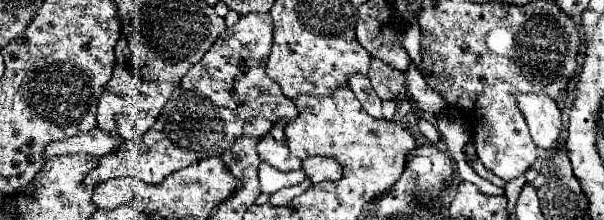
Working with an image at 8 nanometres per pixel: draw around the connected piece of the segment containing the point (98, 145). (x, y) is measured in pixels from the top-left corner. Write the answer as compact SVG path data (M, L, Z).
M98 126L90 132L84 132L80 136L72 136L72 138L64 138L58 142L50 142L44 150L44 158L46 162L52 160L54 156L62 156L62 154L92 154L92 156L102 156L102 154L110 154L116 146L120 146L124 142L122 136L118 134L110 134L100 130Z

